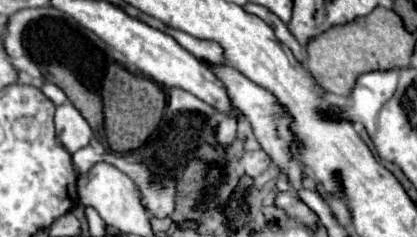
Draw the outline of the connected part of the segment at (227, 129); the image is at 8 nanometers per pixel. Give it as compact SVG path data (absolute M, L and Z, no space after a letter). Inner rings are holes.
M224 115L224 117L222 117L222 123L220 123L218 131L216 131L216 137L218 137L218 143L220 143L220 145L232 143L232 141L236 139L236 119Z

